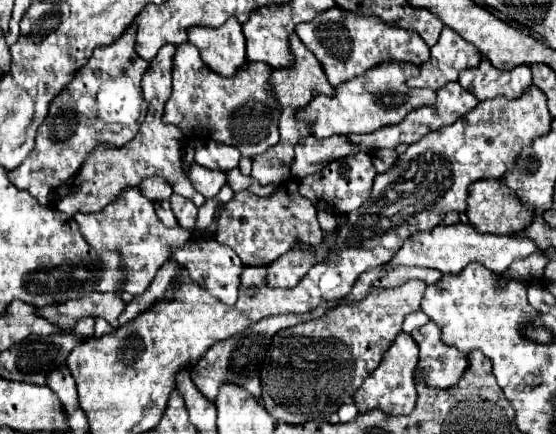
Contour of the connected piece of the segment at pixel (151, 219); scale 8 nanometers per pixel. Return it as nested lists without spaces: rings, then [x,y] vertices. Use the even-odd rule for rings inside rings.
[[[126,188],[126,192],[120,192],[114,202],[110,202],[102,212],[94,214],[82,214],[76,212],[74,220],[80,224],[80,230],[84,238],[94,244],[94,248],[108,248],[118,250],[122,254],[122,264],[126,270],[126,282],[122,286],[124,292],[138,296],[142,294],[152,278],[156,276],[158,268],[164,264],[164,260],[170,256],[172,248],[184,246],[192,238],[193,231],[186,230],[180,225],[176,228],[168,228],[160,222],[154,210],[154,202],[148,200],[140,188]]]

